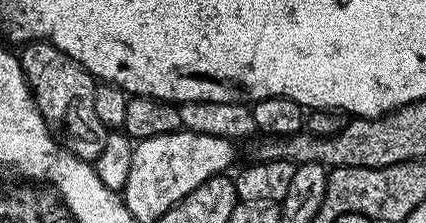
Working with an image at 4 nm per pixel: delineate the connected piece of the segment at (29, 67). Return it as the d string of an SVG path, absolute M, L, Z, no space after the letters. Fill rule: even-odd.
M49 41L22 44L19 60L29 90L37 100L37 110L43 115L49 132L57 138L57 144L80 161L96 161L99 151L103 151L103 143L107 143L110 130L95 115L95 95L99 85L93 74Z

